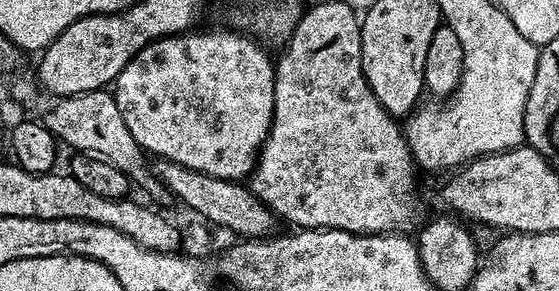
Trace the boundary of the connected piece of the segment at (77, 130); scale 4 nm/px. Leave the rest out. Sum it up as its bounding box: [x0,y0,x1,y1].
[43,90,170,204]

